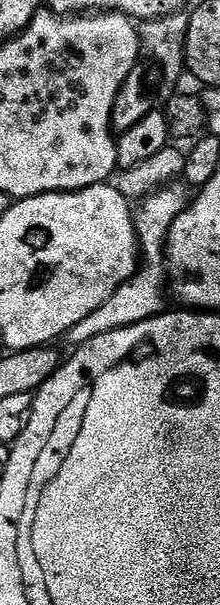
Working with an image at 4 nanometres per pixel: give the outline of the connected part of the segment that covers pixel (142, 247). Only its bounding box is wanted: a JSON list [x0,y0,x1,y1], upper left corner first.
[67,182,191,346]

